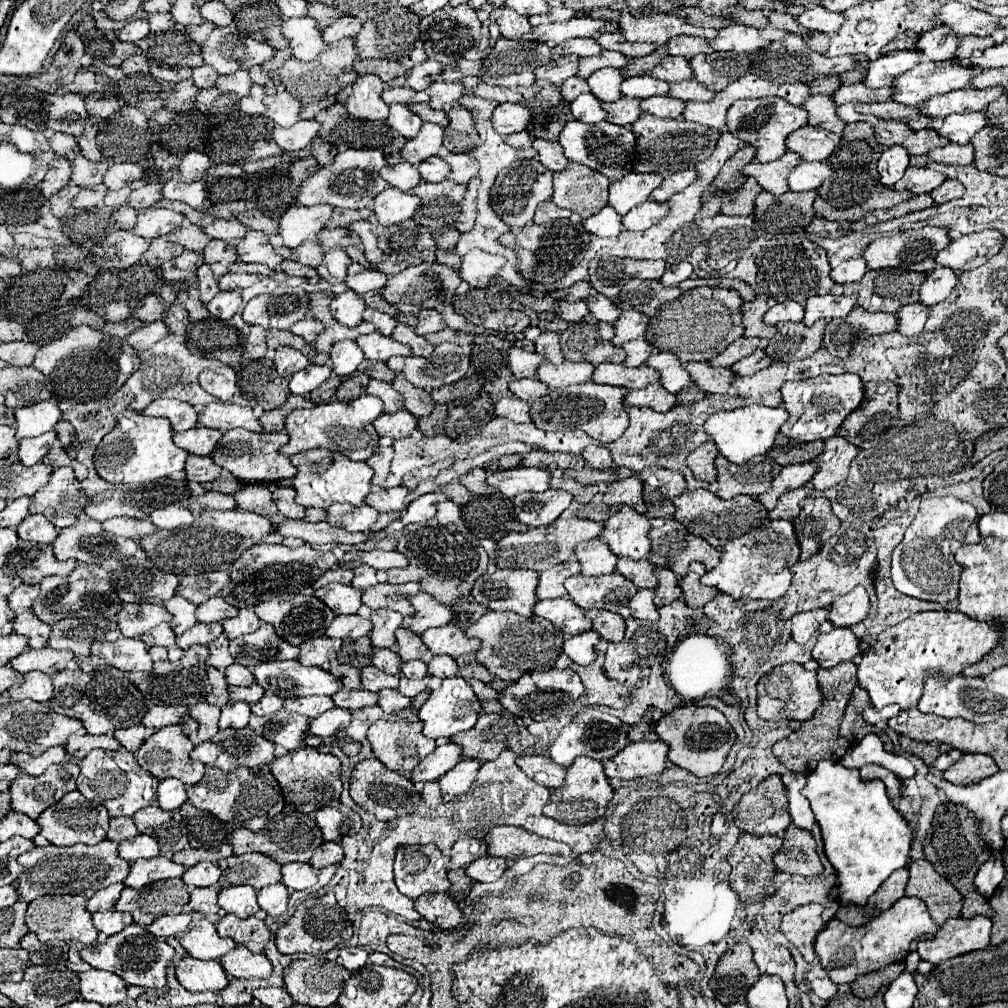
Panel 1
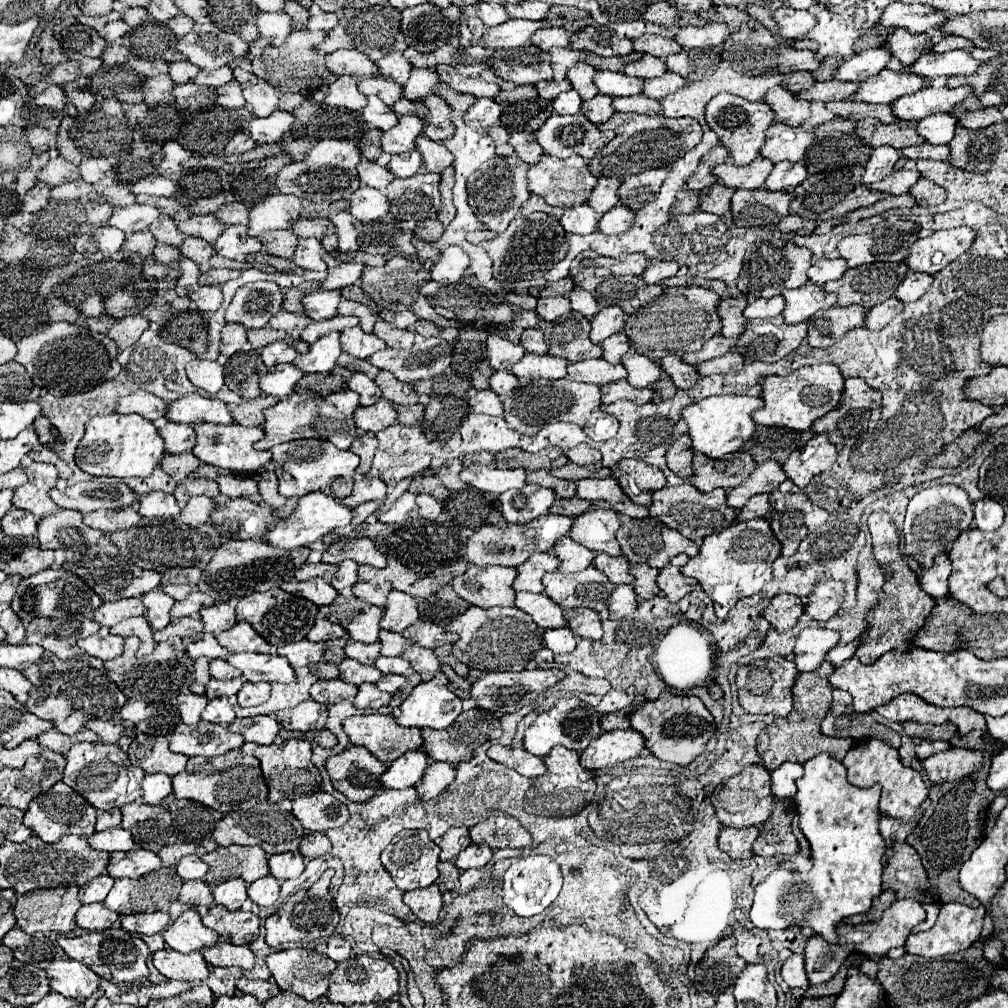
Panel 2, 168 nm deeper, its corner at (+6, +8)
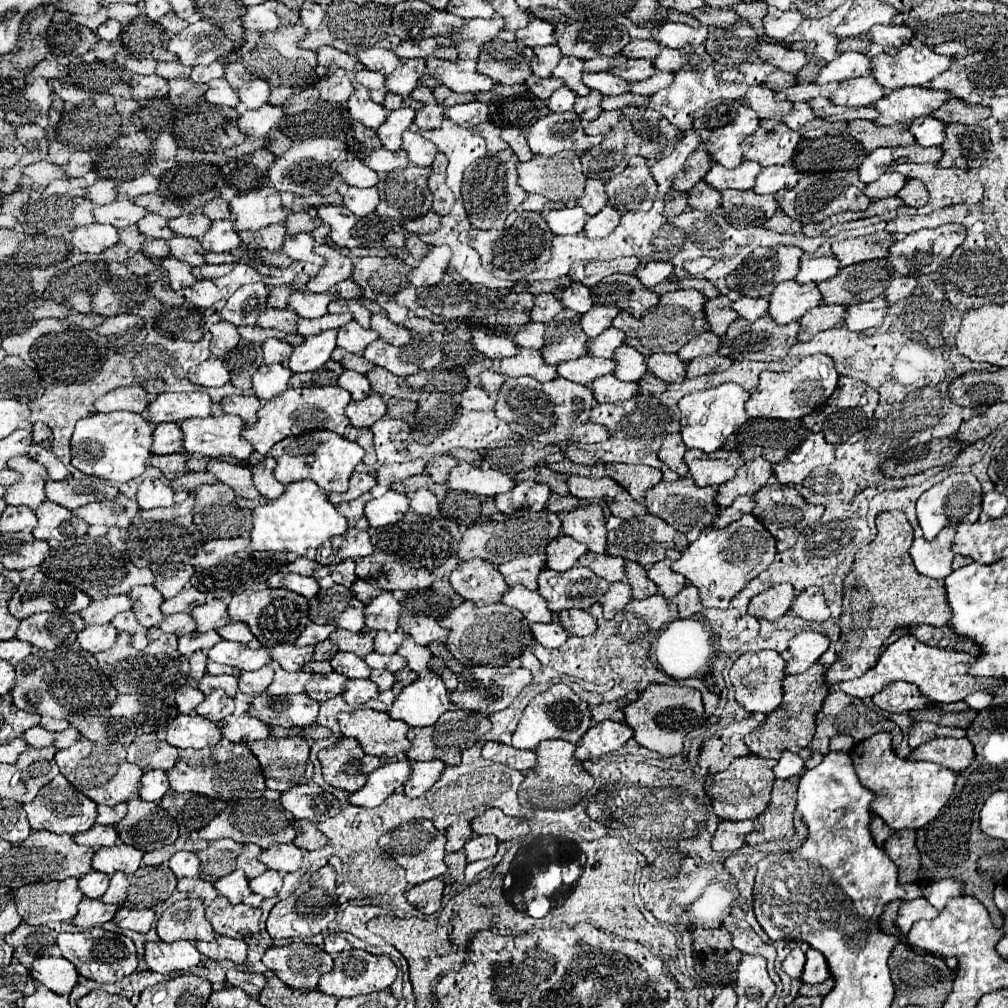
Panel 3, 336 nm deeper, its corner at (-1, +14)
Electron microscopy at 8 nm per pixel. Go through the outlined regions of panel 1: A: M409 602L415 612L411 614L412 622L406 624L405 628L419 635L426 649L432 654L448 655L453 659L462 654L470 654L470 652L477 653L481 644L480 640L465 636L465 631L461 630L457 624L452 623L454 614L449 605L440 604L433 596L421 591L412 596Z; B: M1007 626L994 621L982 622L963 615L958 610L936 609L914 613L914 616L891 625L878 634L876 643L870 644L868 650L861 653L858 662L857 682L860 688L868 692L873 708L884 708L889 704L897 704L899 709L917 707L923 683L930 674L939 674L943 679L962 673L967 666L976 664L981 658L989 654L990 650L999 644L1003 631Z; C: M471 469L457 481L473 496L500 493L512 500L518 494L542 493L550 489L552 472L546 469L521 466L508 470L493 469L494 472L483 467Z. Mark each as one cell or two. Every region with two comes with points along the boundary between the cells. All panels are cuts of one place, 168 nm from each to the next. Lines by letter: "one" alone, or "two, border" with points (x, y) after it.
A: two, border (451, 623), (428, 627), (419, 635)
B: one
C: two, border (486, 470), (484, 481), (497, 492)

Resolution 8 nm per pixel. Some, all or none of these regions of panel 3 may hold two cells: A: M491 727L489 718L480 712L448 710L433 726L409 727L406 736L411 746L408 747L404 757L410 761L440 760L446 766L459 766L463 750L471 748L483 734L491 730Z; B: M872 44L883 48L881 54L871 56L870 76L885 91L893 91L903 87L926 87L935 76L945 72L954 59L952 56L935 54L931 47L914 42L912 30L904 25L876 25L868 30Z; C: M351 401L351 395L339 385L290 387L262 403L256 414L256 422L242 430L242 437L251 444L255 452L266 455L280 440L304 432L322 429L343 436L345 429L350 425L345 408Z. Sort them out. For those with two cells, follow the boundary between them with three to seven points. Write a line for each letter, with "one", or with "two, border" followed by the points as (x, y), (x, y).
A: one
B: two, border (913, 42), (906, 42), (893, 54), (883, 52)
C: one

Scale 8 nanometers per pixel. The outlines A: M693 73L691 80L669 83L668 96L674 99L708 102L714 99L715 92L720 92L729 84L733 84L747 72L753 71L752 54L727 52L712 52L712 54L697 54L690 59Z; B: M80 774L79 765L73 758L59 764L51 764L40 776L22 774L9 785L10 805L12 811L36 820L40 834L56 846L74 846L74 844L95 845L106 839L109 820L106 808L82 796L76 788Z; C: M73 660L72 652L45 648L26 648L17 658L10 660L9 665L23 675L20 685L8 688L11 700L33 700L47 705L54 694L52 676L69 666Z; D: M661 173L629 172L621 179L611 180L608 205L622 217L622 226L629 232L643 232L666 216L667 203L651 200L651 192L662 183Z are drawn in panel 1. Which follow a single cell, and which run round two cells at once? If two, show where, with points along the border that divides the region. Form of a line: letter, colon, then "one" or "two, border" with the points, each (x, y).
A: two, border (692, 77), (703, 84), (714, 92)
B: two, border (76, 789), (72, 789), (54, 803), (51, 803), (36, 820)
C: two, border (23, 675), (28, 671), (37, 670), (45, 672), (51, 677)
D: two, border (650, 199), (635, 205), (623, 216)

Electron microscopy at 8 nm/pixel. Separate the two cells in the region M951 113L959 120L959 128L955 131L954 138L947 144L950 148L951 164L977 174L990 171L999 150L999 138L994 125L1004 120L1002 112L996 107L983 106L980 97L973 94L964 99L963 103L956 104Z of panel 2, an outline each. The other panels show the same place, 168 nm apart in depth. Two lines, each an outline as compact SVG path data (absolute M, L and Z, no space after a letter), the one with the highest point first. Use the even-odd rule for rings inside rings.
M976 94L968 96L963 103L956 104L951 113L959 120L959 126L971 130L994 126L997 122L1004 120L999 108L983 106L980 97Z
M993 125L978 130L959 126L947 145L950 148L951 164L983 174L991 170L998 155L999 138Z

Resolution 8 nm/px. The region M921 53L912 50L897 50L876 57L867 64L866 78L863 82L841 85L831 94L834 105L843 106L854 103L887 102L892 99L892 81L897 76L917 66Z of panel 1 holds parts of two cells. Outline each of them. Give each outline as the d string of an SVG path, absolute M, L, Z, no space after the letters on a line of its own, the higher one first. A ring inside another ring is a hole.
M913 49L883 53L867 64L863 84L872 89L891 87L897 76L917 66L920 60L921 53Z
M863 82L841 85L834 94L831 94L834 105L843 106L854 103L887 102L892 99L892 87L867 88Z

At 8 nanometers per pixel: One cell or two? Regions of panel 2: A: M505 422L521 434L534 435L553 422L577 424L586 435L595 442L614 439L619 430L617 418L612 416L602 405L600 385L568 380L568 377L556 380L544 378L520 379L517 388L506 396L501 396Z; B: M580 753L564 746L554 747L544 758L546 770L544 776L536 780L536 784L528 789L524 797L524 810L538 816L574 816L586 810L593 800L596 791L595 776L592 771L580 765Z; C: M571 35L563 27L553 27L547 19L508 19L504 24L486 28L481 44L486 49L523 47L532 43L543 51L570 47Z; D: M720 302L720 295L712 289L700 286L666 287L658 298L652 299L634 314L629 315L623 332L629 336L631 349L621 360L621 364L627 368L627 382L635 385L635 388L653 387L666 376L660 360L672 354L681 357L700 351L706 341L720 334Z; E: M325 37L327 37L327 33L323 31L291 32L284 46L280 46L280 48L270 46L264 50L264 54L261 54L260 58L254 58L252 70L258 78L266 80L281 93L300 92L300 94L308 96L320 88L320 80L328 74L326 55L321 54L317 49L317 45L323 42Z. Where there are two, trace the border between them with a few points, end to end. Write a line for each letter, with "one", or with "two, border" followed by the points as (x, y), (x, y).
A: one
B: one
C: two, border (552, 27), (537, 30), (531, 36), (531, 42)
D: two, border (630, 349), (644, 353), (658, 362)
E: one

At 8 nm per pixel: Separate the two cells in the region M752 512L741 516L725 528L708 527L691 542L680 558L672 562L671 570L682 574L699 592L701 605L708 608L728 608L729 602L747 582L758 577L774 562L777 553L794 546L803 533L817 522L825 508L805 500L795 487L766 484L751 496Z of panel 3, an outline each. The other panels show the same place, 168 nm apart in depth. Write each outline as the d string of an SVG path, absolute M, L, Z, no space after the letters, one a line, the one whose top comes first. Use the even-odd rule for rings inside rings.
M778 483L771 486L766 484L758 492L752 494L751 499L753 507L750 514L753 514L753 517L757 518L764 528L767 528L771 537L775 538L777 553L785 552L794 546L794 542L799 539L799 534L817 522L825 512L824 506L808 502L795 487Z
M753 514L741 516L725 528L708 527L703 529L699 538L691 542L680 558L672 562L671 570L682 574L699 592L701 605L708 608L728 608L729 602L747 582L758 577L774 562L777 555L775 538L767 528L753 517Z

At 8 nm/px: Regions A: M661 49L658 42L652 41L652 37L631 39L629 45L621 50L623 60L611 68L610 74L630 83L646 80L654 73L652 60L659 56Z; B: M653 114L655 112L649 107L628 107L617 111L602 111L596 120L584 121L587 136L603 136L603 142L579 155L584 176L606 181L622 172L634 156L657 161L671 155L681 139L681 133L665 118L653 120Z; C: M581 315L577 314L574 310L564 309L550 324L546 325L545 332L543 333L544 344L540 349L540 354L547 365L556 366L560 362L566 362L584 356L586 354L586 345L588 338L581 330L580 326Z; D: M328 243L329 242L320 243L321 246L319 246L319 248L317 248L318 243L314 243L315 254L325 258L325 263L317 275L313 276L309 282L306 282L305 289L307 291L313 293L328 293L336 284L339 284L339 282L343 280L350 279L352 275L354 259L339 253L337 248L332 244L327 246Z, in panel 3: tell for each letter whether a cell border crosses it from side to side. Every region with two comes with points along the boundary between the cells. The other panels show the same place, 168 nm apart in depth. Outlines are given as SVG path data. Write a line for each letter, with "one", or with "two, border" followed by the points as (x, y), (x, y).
A: two, border (623, 59), (643, 58), (651, 61)
B: one
C: one
D: one

